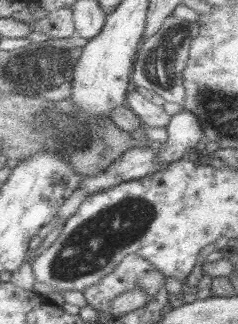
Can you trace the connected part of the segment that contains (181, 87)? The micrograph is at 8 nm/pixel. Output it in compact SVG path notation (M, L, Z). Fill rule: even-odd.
M177 16L167 18L163 28L153 35L153 38L144 40L140 46L134 72L134 86L154 90L169 102L187 106L185 71L191 60L193 41L201 33L202 26L199 21L189 22Z

